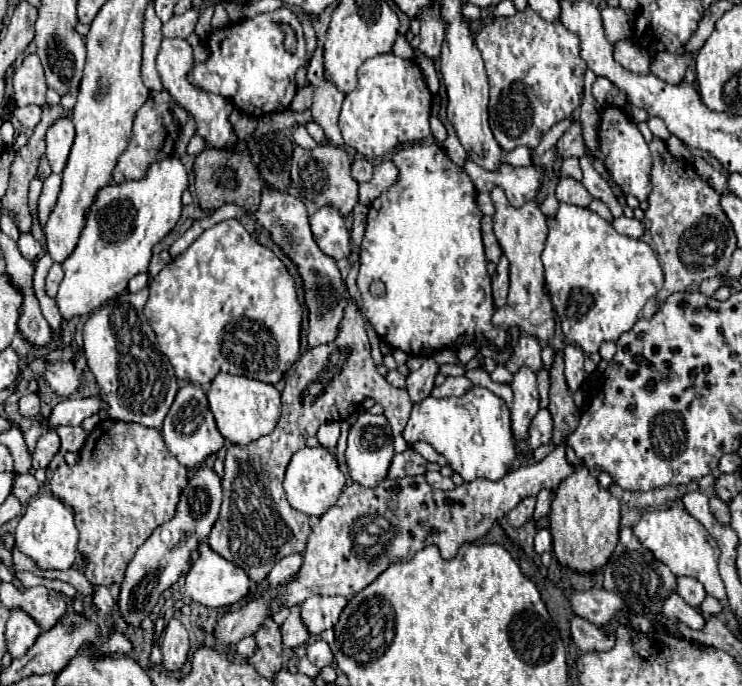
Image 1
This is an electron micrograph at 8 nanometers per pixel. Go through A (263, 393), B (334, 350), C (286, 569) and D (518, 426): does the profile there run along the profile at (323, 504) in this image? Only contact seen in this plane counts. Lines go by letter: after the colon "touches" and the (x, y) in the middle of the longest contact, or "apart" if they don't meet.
A: apart
B: touches (285, 490)
C: apart
D: apart

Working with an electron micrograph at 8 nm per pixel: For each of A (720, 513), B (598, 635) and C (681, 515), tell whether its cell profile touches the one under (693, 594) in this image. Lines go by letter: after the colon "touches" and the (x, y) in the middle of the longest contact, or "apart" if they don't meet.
A: apart
B: apart
C: touches (696, 580)

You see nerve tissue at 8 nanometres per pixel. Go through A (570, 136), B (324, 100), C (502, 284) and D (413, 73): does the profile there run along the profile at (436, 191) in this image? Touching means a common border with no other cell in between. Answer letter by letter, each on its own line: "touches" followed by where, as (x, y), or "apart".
A: apart
B: apart
C: touches (491, 293)
D: touches (409, 144)

